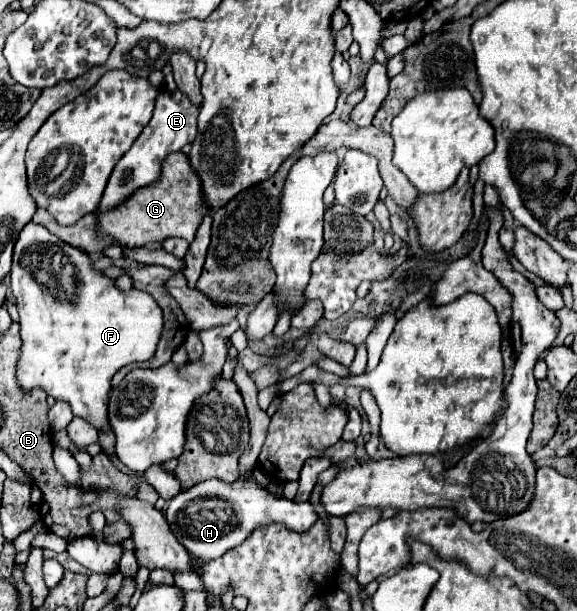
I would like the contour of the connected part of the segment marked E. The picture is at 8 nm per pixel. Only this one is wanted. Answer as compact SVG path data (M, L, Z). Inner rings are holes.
M179 89L159 91L151 121L137 137L137 141L131 145L131 149L115 165L97 211L115 209L117 205L125 203L137 189L143 189L145 185L151 185L151 181L157 181L157 173L161 173L161 161L169 153L181 151L183 145L191 143L197 137L197 115L199 115L199 107L191 105L191 101Z

